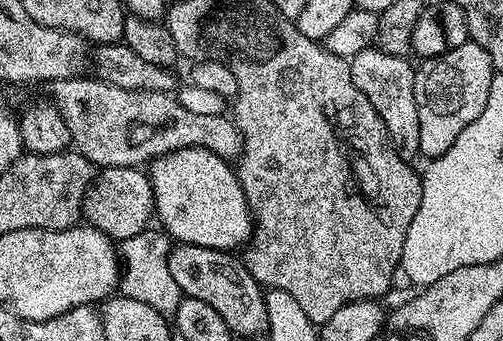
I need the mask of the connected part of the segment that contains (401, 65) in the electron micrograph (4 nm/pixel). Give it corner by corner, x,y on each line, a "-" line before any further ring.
371,46
354,54
350,59
352,65
353,82
358,86
358,90
365,94
370,103
374,105
378,114
381,115
382,122
388,131
388,139
395,148
397,155
406,161
415,161
415,156
421,155
420,139
418,138
418,106
414,98
414,78
416,77
416,68
411,64
411,59
394,54
386,54
381,48

